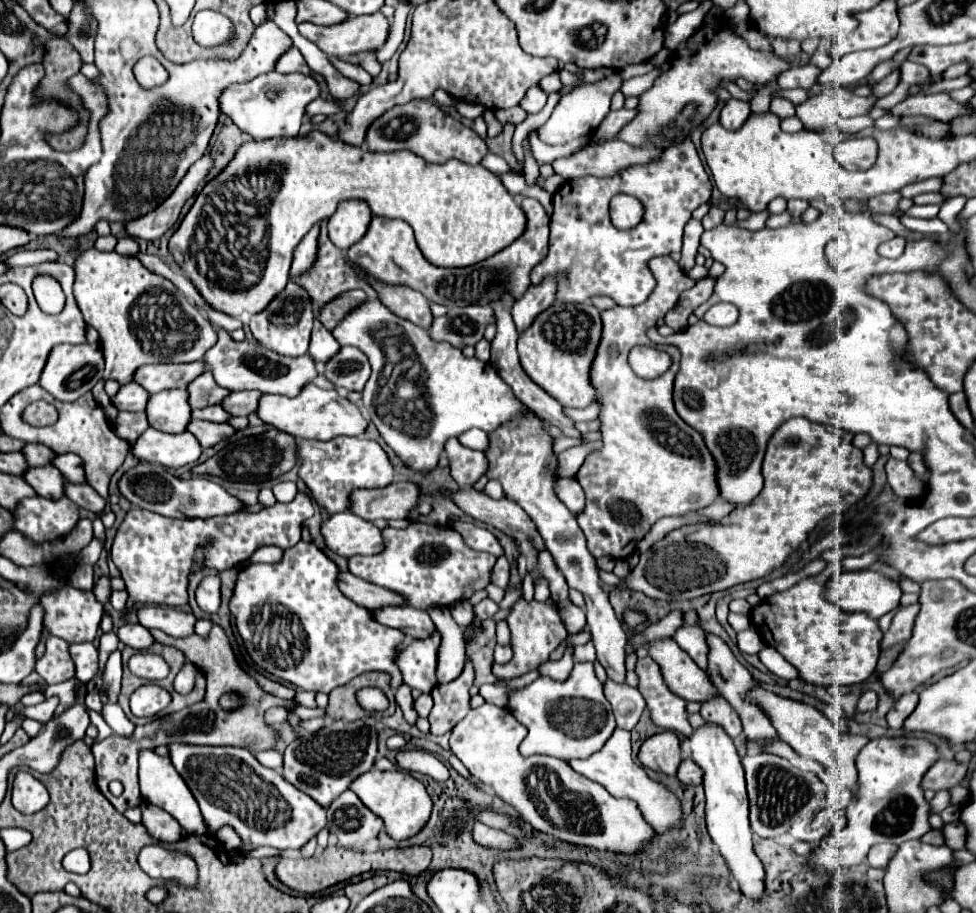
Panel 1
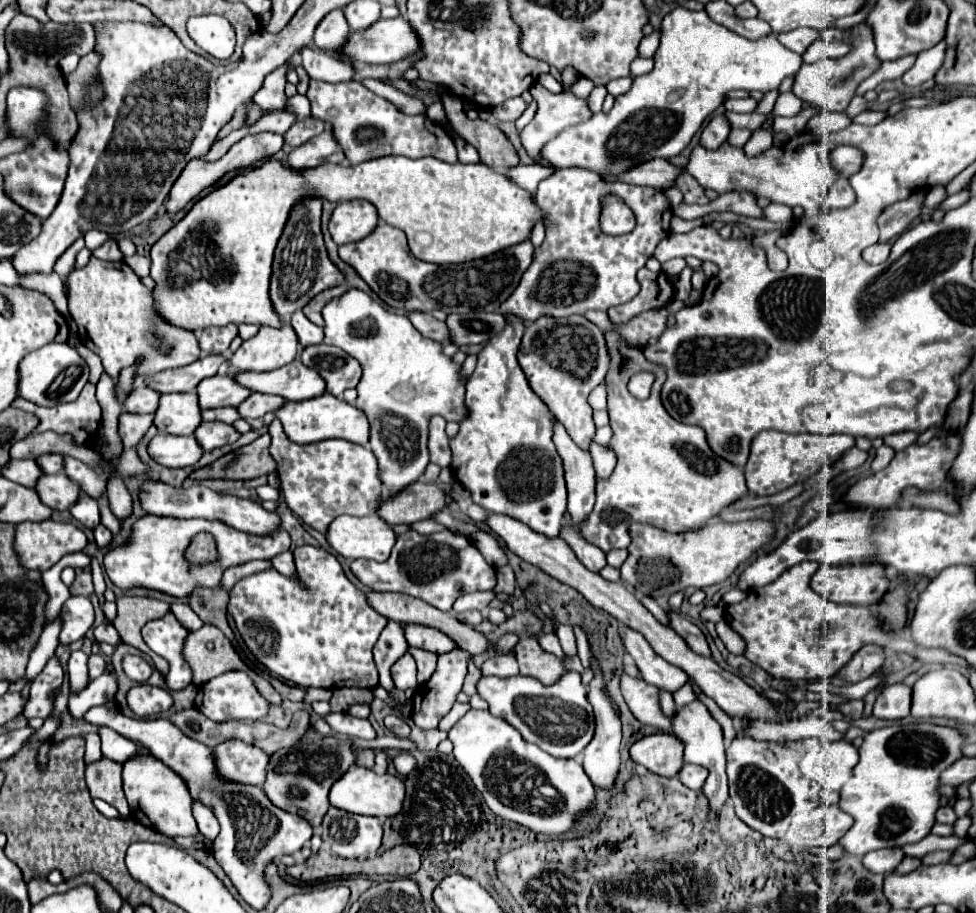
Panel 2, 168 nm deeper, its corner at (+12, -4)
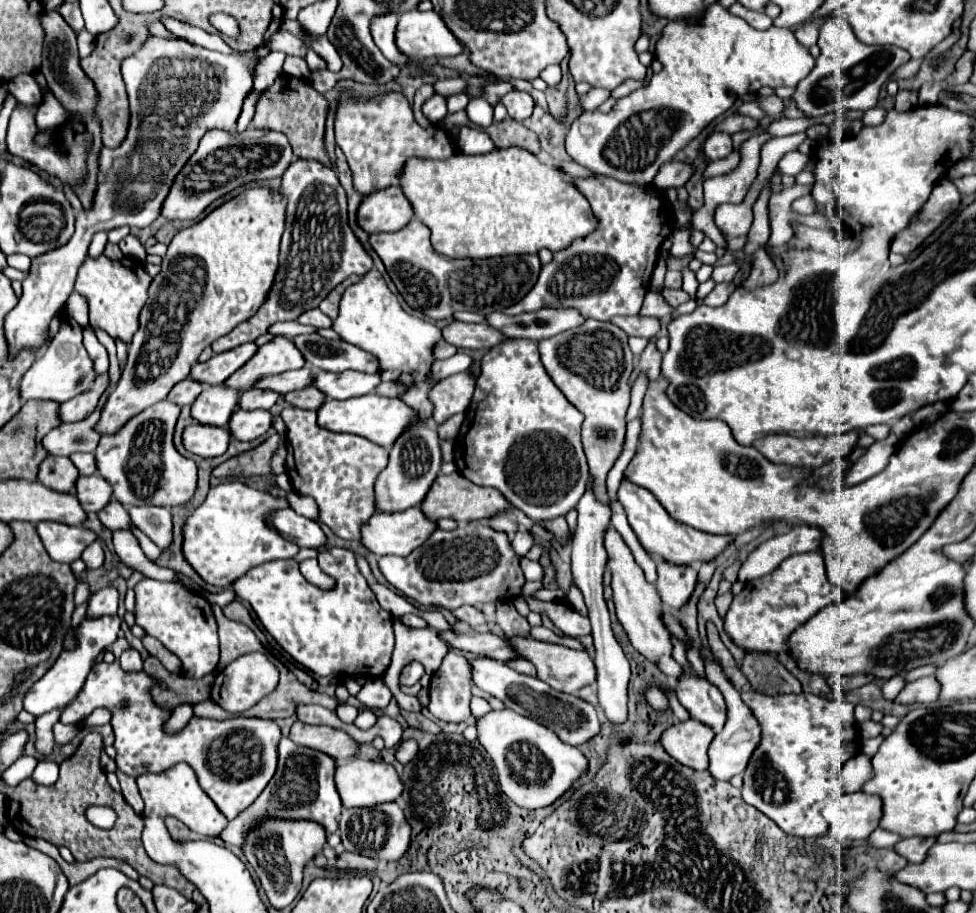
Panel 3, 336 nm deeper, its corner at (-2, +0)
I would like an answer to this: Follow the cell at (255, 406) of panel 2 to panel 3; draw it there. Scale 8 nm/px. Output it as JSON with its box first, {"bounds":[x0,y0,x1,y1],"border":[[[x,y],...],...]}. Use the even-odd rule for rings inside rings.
{"bounds":[284,387,326,409],"border":[[[304,387],[300,391],[290,391],[284,395],[284,399],[300,409],[318,409],[322,401],[326,399],[324,393],[320,393],[316,387]]]}

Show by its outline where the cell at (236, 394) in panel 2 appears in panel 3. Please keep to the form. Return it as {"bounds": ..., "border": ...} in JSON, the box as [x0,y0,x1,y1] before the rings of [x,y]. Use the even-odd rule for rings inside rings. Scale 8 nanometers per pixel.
{"bounds":[252,367,314,395],"border":[[[304,367],[298,371],[286,371],[284,375],[272,375],[268,379],[260,379],[260,383],[256,383],[256,387],[252,389],[266,391],[268,387],[272,387],[272,391],[280,391],[284,395],[286,391],[294,391],[310,385],[312,379],[314,379],[314,373],[310,371],[310,367]]]}

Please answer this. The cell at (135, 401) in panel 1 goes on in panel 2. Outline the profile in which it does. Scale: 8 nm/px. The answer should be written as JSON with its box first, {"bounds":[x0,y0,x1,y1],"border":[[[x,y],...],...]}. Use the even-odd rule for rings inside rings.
{"bounds":[126,385,160,413],"border":[[[140,385],[134,389],[134,395],[130,395],[130,399],[126,399],[126,411],[130,413],[154,413],[158,411],[158,401],[160,401],[160,393]]]}

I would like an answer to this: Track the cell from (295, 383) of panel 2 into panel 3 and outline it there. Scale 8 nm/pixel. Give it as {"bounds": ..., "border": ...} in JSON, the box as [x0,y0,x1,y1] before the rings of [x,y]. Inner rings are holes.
{"bounds":[316,371,380,399],"border":[[[316,371],[316,389],[324,391],[330,399],[350,399],[358,395],[368,395],[380,383],[378,375],[368,375],[360,371],[344,371],[344,373],[328,373]]]}

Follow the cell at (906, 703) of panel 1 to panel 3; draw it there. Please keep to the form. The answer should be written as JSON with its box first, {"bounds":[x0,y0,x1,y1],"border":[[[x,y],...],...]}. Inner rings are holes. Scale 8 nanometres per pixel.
{"bounds":[894,677,940,705],"border":[[[922,677],[916,679],[912,683],[906,683],[904,689],[898,693],[898,697],[894,699],[894,703],[900,705],[912,705],[912,703],[932,703],[938,699],[938,691],[940,691],[940,683],[936,681],[936,677]]]}

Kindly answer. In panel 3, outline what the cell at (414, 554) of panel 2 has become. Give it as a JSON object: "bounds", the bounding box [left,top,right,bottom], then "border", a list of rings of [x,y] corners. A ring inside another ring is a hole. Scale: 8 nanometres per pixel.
{"bounds":[378,521,524,611],"border":[[[470,521],[466,527],[456,527],[454,531],[436,529],[430,535],[430,539],[426,539],[426,543],[416,551],[412,551],[408,557],[392,557],[392,555],[380,557],[378,567],[386,577],[386,581],[392,587],[396,587],[400,593],[404,593],[408,599],[414,599],[424,607],[442,605],[450,611],[462,605],[480,605],[480,603],[498,601],[498,599],[512,599],[520,593],[520,587],[524,585],[520,557],[514,555],[508,535],[490,529],[482,521]]]}

